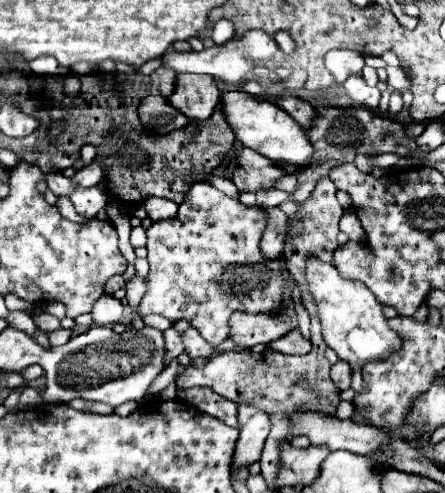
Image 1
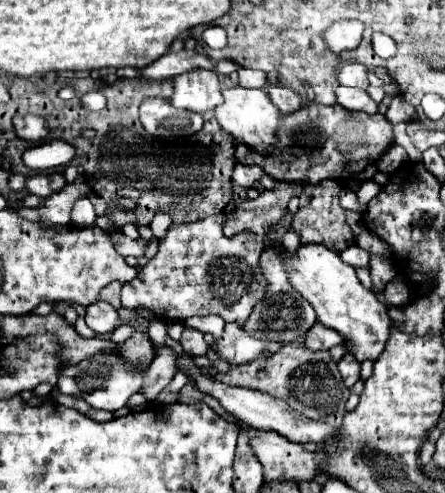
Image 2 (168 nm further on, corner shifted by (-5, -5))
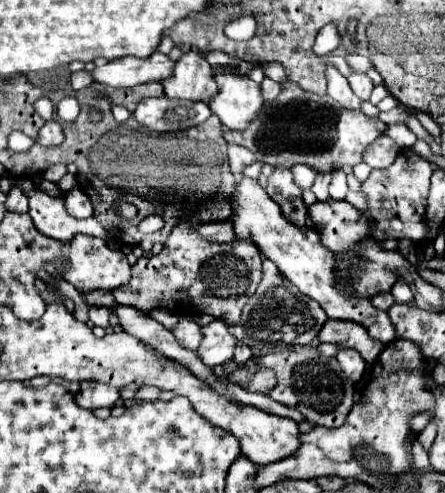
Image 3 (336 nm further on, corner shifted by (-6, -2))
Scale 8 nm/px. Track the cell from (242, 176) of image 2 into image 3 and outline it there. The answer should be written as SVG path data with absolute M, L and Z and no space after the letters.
M229 145L229 165L235 175L241 173L253 161L255 161L255 155L251 151L247 151L245 147L239 147L239 145Z

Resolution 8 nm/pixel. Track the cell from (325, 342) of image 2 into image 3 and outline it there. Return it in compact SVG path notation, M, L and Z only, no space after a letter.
M329 319L329 321L325 321L325 325L321 327L321 331L319 331L317 337L319 337L321 343L335 343L339 347L359 351L361 357L369 365L375 363L375 359L379 357L379 353L385 347L383 343L373 341L359 323L351 323L351 321Z

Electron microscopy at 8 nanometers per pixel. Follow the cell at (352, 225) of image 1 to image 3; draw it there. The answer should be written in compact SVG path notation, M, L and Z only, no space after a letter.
M377 293L377 295L373 295L371 303L373 303L375 307L379 307L379 309L387 311L387 309L395 303L395 299L393 299L393 295L391 295L391 293Z

